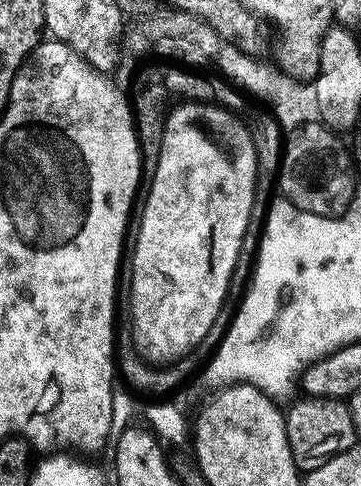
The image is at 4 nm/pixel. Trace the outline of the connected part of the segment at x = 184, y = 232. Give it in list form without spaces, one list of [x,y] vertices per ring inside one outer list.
[[[207,104],[203,109],[206,110],[203,111],[198,125],[193,125],[190,121],[182,121],[178,113],[172,114],[171,117],[169,114],[165,118],[166,133],[162,136],[162,154],[156,167],[156,175],[152,179],[152,191],[148,191],[148,203],[144,207],[140,235],[136,239],[134,248],[134,259],[128,265],[130,269],[130,314],[128,317],[132,322],[134,347],[138,356],[154,367],[172,365],[175,361],[181,361],[182,358],[187,357],[202,342],[204,335],[208,335],[208,327],[216,323],[216,315],[228,299],[232,271],[236,267],[240,243],[244,239],[244,231],[248,227],[250,212],[254,206],[254,186],[258,184],[258,172],[256,171],[256,151],[252,147],[249,131],[235,114],[217,104]]]

